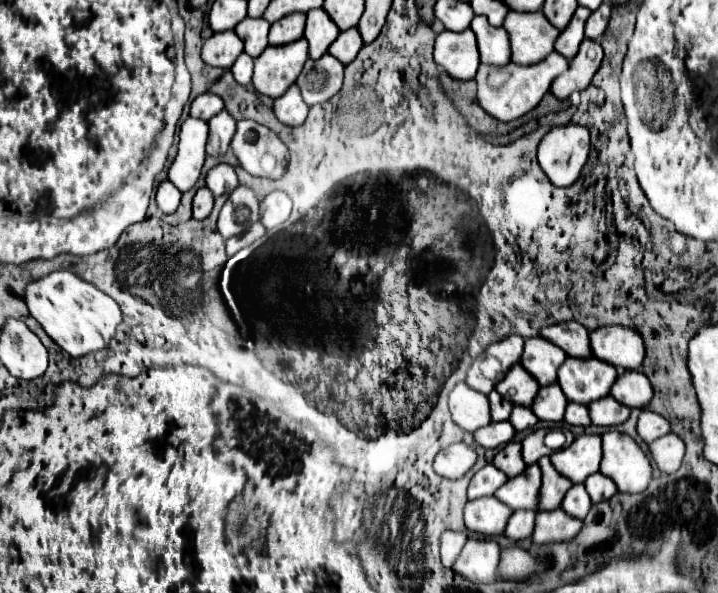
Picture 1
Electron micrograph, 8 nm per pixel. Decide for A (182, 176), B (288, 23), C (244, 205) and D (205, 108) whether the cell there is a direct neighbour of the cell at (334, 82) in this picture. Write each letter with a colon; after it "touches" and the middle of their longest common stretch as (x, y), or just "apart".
A: apart
B: apart
C: apart
D: apart

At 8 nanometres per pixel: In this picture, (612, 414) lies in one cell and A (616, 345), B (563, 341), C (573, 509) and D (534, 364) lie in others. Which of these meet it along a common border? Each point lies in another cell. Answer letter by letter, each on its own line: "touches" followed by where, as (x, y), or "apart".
A: apart
B: apart
C: apart
D: apart

